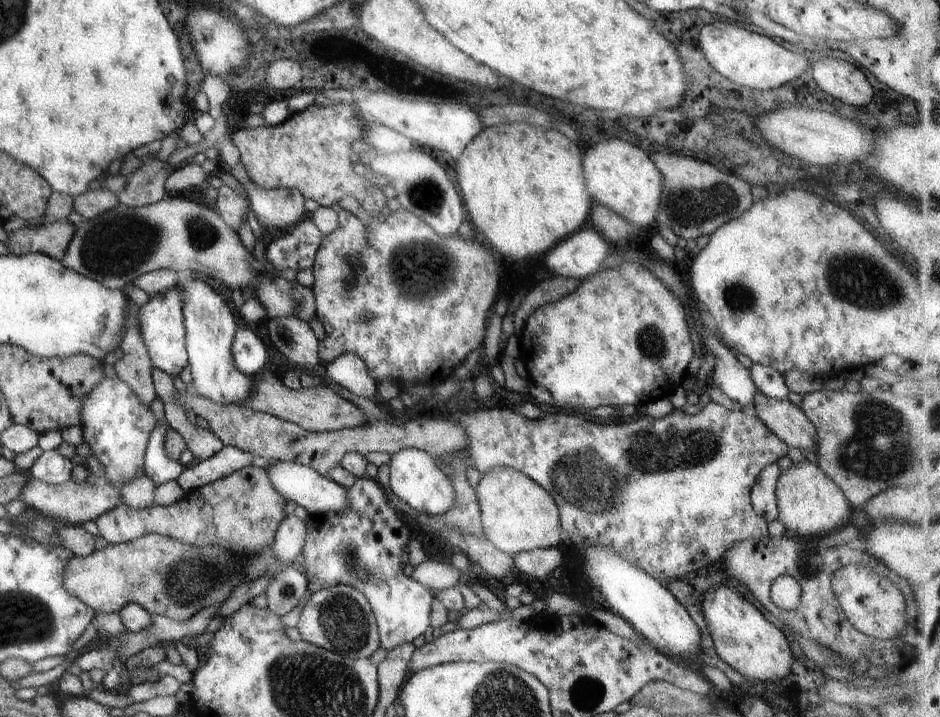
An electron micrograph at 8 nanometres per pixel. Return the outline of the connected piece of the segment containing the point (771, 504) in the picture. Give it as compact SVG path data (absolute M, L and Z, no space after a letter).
M776 463L767 464L759 472L757 481L750 491L750 502L753 512L761 516L765 523L777 519L778 511L775 497L775 484L779 476L779 466Z

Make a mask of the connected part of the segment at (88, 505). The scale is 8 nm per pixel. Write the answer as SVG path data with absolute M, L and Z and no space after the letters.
M29 476L26 486L18 495L25 504L26 509L31 512L37 512L39 515L47 516L57 524L81 525L85 521L95 521L103 512L112 510L119 502L120 495L118 494L118 486L115 483L98 481L95 486L88 485L85 481L75 483L68 479L59 485L52 483L43 483Z

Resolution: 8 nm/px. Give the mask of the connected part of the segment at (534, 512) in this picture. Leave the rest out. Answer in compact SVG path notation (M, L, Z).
M494 467L482 475L474 490L482 532L488 542L509 556L520 551L558 546L558 510L543 488L513 468Z

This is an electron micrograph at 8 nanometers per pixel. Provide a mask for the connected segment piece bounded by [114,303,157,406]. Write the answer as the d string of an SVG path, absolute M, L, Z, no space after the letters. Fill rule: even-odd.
M129 304L127 331L120 340L123 356L114 364L116 378L123 382L139 403L149 406L157 398L152 382L152 365L141 337L138 322L139 306Z

